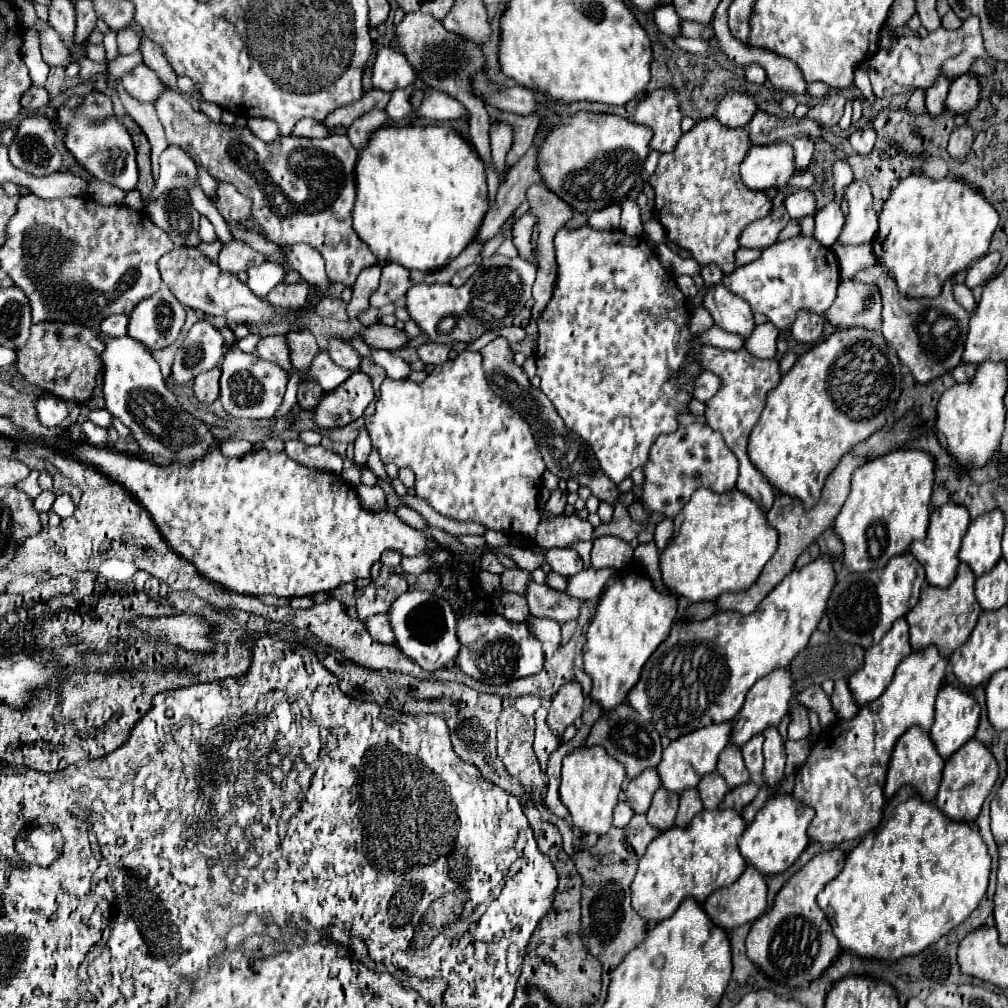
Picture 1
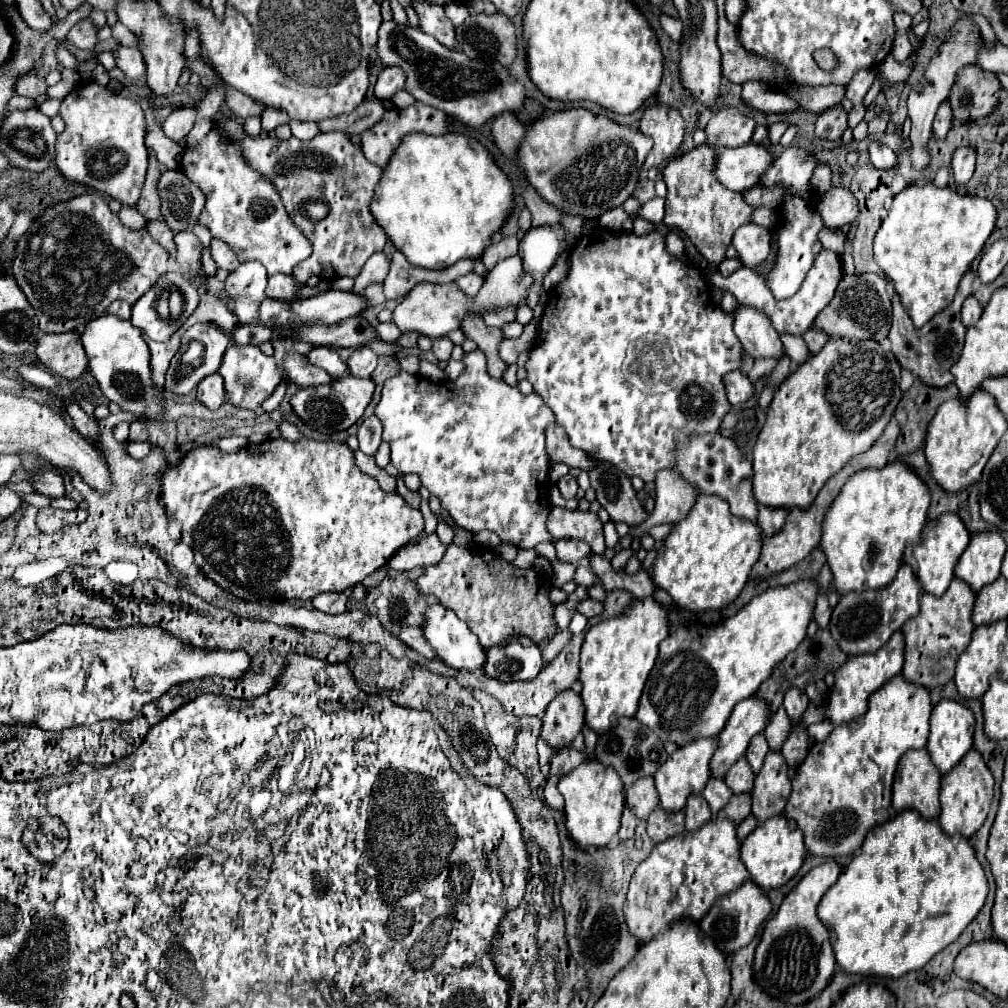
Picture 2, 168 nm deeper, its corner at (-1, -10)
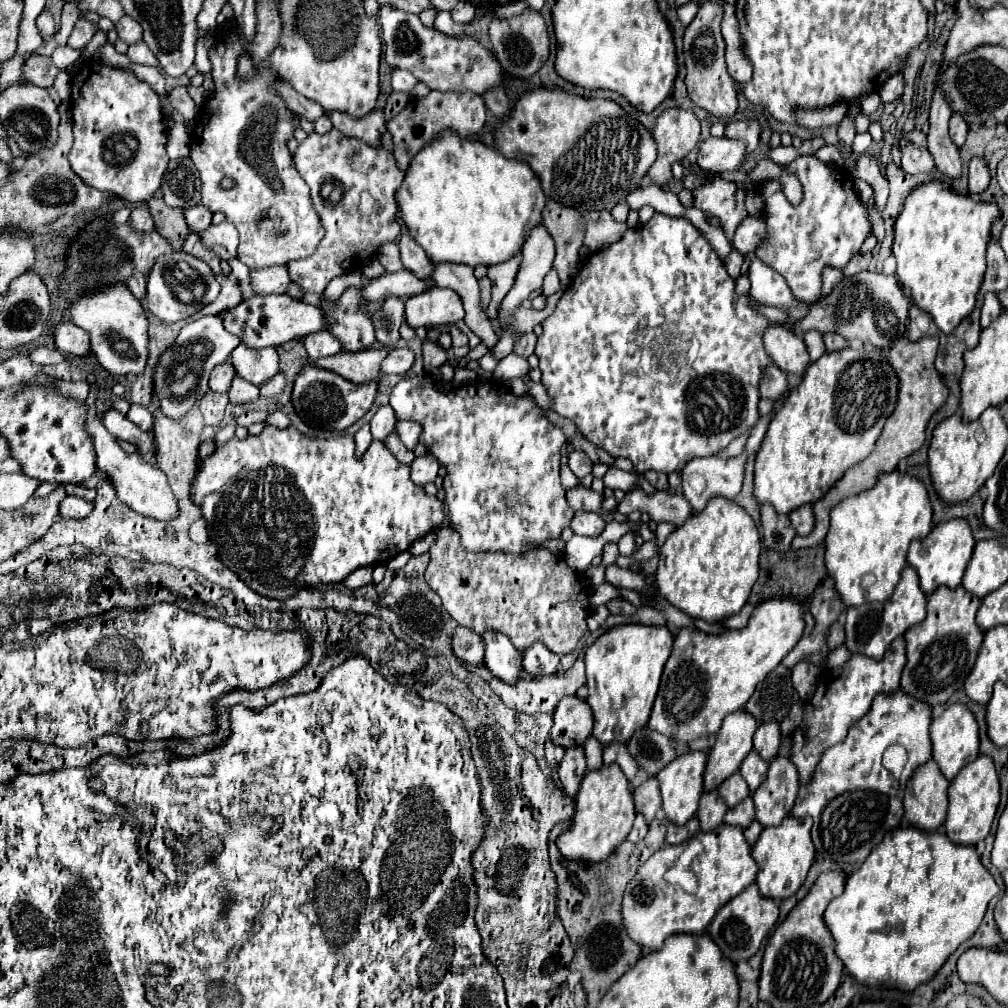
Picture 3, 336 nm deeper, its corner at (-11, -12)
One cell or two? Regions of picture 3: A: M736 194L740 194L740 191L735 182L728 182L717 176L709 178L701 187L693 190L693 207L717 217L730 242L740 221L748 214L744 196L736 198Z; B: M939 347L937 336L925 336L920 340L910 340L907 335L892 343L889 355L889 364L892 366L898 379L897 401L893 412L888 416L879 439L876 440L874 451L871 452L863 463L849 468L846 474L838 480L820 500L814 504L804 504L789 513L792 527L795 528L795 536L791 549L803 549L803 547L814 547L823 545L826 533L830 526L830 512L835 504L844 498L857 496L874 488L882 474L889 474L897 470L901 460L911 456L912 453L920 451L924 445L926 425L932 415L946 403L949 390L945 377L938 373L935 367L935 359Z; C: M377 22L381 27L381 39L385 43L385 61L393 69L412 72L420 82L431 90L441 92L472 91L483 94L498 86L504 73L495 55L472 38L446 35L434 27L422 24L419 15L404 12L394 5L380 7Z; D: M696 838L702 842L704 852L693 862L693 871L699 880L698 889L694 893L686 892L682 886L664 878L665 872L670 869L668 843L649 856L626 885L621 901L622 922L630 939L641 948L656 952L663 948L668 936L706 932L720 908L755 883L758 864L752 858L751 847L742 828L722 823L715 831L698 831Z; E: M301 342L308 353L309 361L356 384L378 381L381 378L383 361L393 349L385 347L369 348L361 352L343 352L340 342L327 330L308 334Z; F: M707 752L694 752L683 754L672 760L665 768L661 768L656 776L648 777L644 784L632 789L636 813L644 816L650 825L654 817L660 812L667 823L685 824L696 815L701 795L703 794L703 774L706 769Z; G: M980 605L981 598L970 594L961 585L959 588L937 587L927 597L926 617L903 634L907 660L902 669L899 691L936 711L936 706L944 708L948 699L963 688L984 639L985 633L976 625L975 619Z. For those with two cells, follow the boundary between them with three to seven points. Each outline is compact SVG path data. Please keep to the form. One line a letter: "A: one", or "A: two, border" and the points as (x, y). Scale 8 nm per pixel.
A: one
B: two, border (813, 505), (814, 525), (812, 529), (806, 535), (797, 535)
C: one
D: one
E: two, border (341, 351), (320, 357), (314, 361)
F: two, border (654, 777), (658, 783), (661, 811)
G: one

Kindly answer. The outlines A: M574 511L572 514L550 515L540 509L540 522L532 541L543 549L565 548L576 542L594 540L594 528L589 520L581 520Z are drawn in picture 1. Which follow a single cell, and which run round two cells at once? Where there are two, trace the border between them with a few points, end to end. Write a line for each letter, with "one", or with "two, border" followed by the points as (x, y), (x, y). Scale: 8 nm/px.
A: one

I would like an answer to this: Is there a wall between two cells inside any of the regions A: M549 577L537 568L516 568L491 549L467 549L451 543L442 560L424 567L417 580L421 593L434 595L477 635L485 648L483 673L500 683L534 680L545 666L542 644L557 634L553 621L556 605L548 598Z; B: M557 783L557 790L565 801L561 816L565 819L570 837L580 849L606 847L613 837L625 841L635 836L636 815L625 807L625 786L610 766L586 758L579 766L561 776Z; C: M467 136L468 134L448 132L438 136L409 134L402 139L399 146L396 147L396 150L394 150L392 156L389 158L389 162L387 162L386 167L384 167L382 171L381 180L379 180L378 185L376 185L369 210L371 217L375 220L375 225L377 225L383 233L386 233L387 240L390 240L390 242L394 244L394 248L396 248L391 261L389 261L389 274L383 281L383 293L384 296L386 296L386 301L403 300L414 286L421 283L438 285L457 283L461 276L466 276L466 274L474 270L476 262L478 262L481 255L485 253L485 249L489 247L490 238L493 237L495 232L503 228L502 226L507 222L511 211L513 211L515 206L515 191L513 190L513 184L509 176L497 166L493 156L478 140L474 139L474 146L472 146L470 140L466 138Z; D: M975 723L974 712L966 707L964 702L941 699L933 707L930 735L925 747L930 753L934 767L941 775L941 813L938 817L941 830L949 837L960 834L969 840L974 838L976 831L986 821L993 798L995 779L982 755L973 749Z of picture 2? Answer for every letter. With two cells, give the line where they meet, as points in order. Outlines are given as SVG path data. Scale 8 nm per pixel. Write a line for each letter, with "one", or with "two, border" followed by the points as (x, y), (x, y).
A: two, border (541, 646), (525, 635), (518, 635), (507, 639), (499, 645), (490, 646), (485, 649)
B: two, border (625, 807), (621, 813), (617, 836)
C: two, border (395, 251), (399, 251), (412, 265), (424, 269), (442, 269), (458, 260), (477, 259)
D: two, border (972, 749), (951, 769), (941, 775)

